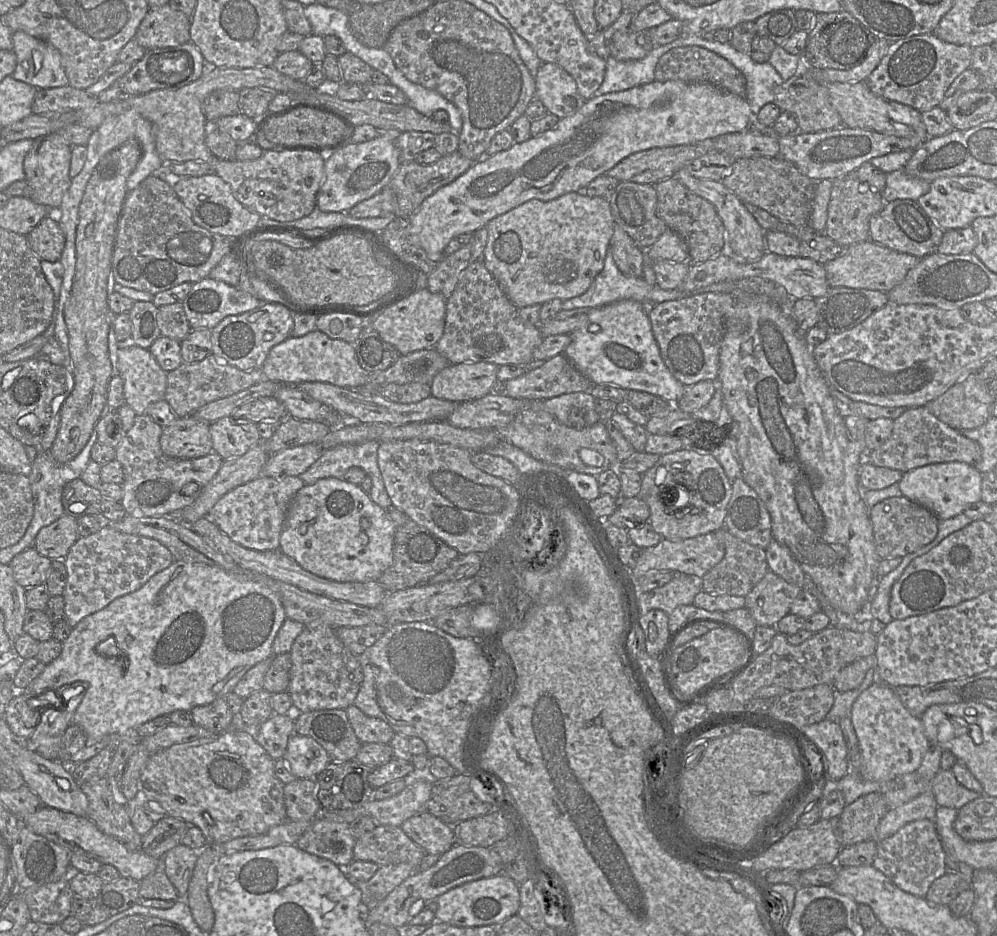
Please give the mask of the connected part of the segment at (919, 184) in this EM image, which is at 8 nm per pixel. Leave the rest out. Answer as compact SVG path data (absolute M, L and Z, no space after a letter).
M904 169L886 173L886 185L880 192L885 203L896 199L917 200L927 193L930 182L907 175Z

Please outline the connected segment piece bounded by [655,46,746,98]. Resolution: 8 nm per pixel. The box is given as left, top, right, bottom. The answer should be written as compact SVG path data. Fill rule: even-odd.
M682 46L665 53L656 65L655 80L710 83L742 98L746 95L746 79L741 71L725 58L700 46Z

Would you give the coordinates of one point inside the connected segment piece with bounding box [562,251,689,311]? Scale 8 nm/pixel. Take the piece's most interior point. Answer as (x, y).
(610, 285)

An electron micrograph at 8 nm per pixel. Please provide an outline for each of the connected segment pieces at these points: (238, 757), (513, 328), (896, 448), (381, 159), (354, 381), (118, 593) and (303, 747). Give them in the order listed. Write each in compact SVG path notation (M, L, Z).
M249 728L230 729L214 739L173 745L150 755L140 777L147 804L156 802L168 816L198 827L207 845L223 845L235 838L260 835L288 820L283 794L285 784L275 775L275 760L248 731Z
M472 261L462 272L455 290L446 301L444 333L435 349L450 364L486 362L496 365L528 364L534 360L534 350L541 344L543 336L538 326L525 323L517 308L506 296L502 287L488 271L483 262Z
M925 406L905 409L893 420L890 437L877 449L867 453L866 459L878 467L887 467L901 472L935 463L963 462L975 465L981 459L980 445L949 427L932 415Z
M387 130L374 139L347 143L325 155L324 180L318 191L316 206L325 212L348 212L353 206L381 191L400 166L398 137L402 132Z
M319 330L309 332L301 337L291 336L283 342L275 345L270 350L261 370L266 379L275 382L284 382L292 385L297 385L303 382L323 382L346 388L351 391L367 384L369 374L360 366L352 344L340 339L330 338Z
M108 525L79 538L63 559L67 581L62 597L67 624L74 628L83 618L96 613L113 600L140 589L152 576L174 561L171 552L156 539L126 534Z
M297 734L289 738L283 760L297 779L315 778L331 762L318 742Z

